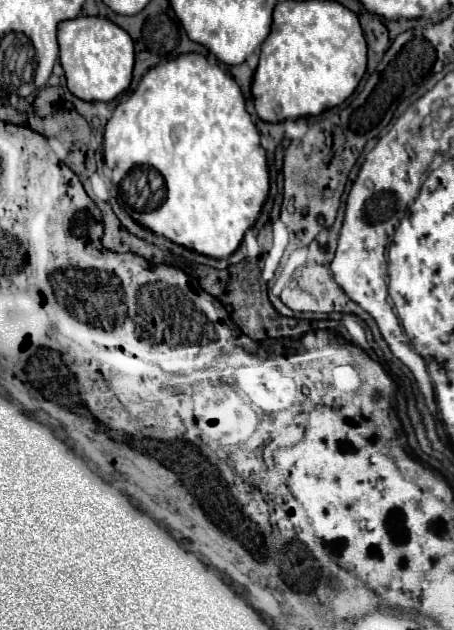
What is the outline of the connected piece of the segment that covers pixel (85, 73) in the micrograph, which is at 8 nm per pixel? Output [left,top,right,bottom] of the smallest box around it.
[58,15,134,101]

